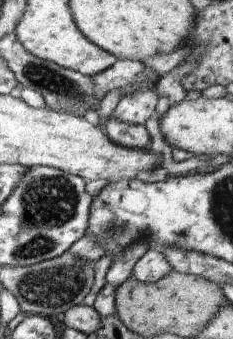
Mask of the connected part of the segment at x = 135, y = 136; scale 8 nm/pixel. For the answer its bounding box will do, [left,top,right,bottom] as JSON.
[103,115,150,149]

